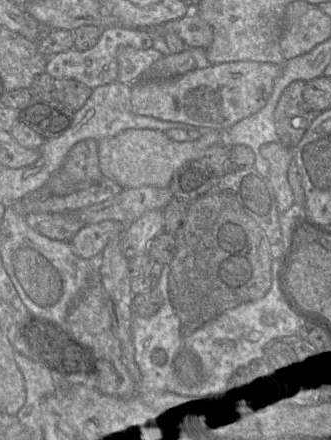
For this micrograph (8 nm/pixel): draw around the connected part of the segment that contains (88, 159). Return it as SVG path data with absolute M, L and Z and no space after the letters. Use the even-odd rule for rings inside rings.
M85 139L71 148L60 169L43 185L51 196L70 195L105 178L99 167L98 147L98 141Z

